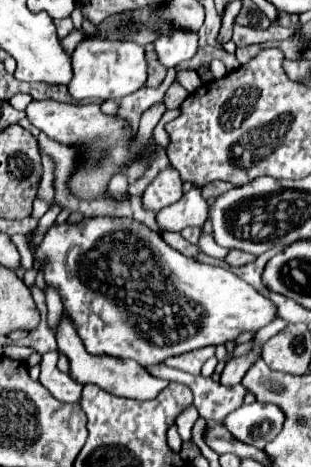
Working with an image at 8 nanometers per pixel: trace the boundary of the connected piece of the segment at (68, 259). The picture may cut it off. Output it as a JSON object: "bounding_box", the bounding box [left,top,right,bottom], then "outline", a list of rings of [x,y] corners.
{"bounding_box":[31,215,277,367],"outline":[[[105,215],[105,217],[83,219],[81,223],[71,225],[71,227],[67,223],[65,225],[53,225],[45,233],[43,243],[37,249],[31,247],[31,251],[33,251],[33,255],[37,255],[41,265],[47,259],[45,281],[59,289],[65,313],[77,325],[77,333],[85,341],[85,349],[89,349],[93,355],[113,355],[113,357],[119,357],[119,359],[135,359],[139,365],[147,367],[147,365],[153,365],[153,363],[161,363],[161,361],[165,361],[167,357],[173,357],[173,355],[189,353],[189,351],[195,351],[195,349],[201,349],[201,347],[207,347],[207,345],[221,345],[221,343],[227,343],[227,341],[235,341],[245,331],[257,333],[261,327],[265,327],[265,325],[269,325],[271,321],[277,319],[277,307],[275,307],[275,303],[269,297],[263,297],[261,293],[257,293],[249,283],[241,281],[229,269],[207,265],[207,263],[199,263],[197,259],[189,259],[189,257],[181,255],[179,251],[169,247],[157,231],[149,229],[147,225],[143,225],[143,223],[135,221],[135,219],[119,219],[119,217],[107,217]]]}

